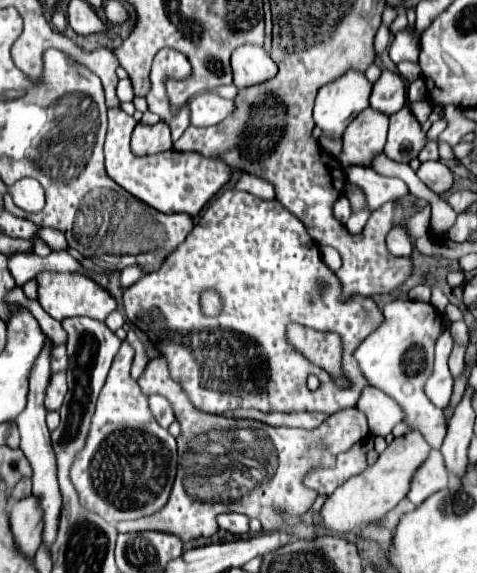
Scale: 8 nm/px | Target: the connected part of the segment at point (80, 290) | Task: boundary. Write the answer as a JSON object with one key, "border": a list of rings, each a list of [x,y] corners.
{"border":[[[41,272],[37,274],[37,286],[39,286],[39,304],[51,318],[59,322],[73,316],[89,316],[95,320],[105,320],[113,310],[117,310],[117,300],[89,276],[77,276],[71,272]]]}

